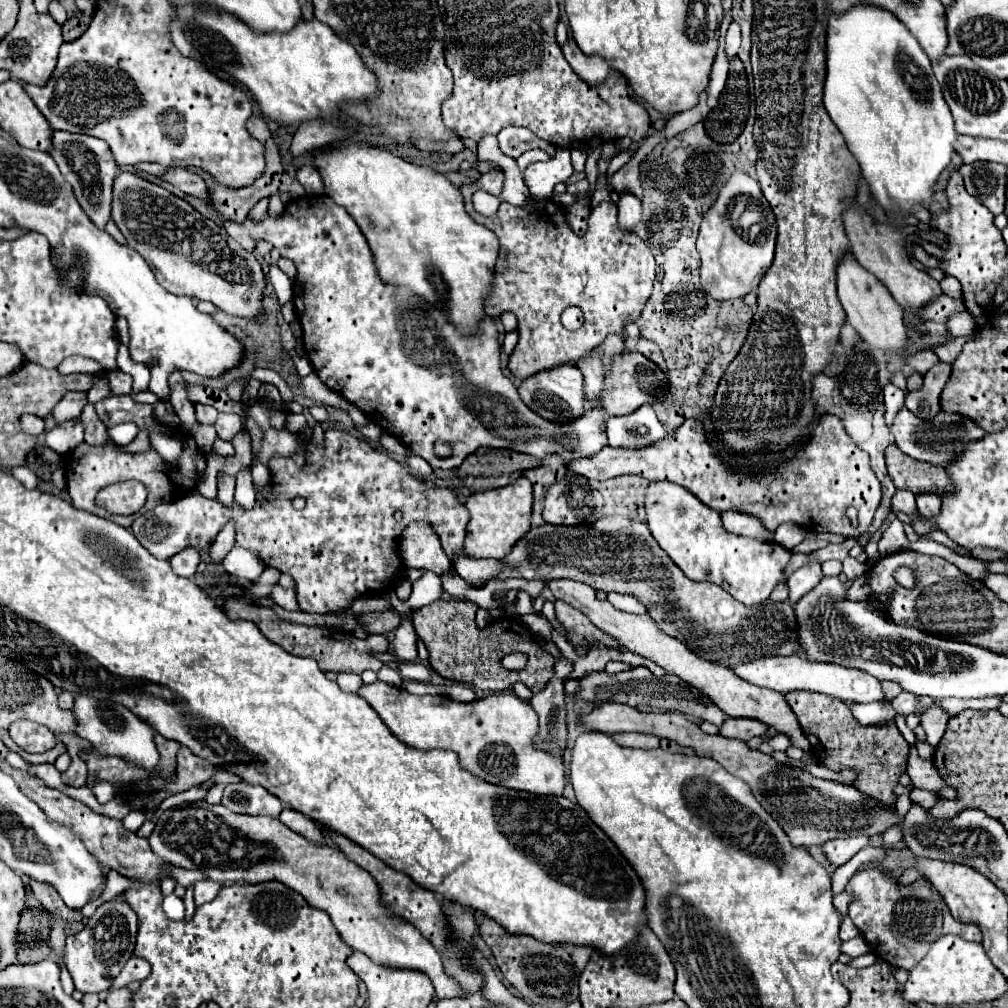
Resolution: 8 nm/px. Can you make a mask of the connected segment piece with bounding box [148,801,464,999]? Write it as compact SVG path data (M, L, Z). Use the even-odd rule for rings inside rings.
M206 801L182 803L158 817L148 841L152 851L164 861L184 869L200 869L216 883L280 881L302 893L314 909L326 911L340 937L352 949L362 951L380 965L424 971L432 979L438 999L464 997L460 985L444 973L434 945L414 925L396 917L380 903L380 889L372 875L348 861L338 849L318 847L274 817L238 815L224 805L210 805Z

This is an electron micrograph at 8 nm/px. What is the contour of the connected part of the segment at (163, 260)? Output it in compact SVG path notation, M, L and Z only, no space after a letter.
M120 173L114 181L112 219L128 245L148 261L158 283L174 295L210 301L228 315L260 321L264 317L264 271L254 253L242 249L224 227L202 217L184 199L134 173Z

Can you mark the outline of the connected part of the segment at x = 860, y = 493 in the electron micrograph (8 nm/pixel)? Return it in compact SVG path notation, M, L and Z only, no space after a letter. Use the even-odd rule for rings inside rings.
M822 415L820 423L816 425L816 429L810 435L810 441L792 457L786 459L780 467L776 467L774 471L760 471L760 475L744 471L744 469L732 469L728 463L724 463L718 453L712 449L712 445L708 443L708 435L702 427L702 421L698 419L686 419L672 435L648 445L648 449L612 449L606 447L600 453L596 453L594 457L588 459L576 459L568 465L570 471L584 475L586 479L596 479L596 481L606 481L612 477L620 477L620 475L640 475L648 481L672 481L672 483L680 483L682 487L686 487L690 493L694 493L704 505L712 507L714 511L742 511L748 513L752 517L758 517L766 529L776 531L776 527L780 523L792 521L796 525L804 525L806 529L812 531L832 531L832 533L840 533L844 537L854 537L854 535L862 535L870 523L872 517L880 505L882 499L882 487L878 477L874 475L872 467L870 467L870 457L868 453L864 453L862 449L858 449L858 445L848 437L848 433L844 431L842 421L836 415ZM846 507L856 507L858 509L858 521L852 523L844 511Z

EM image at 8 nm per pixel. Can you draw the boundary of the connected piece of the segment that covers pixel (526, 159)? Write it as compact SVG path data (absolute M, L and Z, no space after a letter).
M532 149L523 153L518 159L516 159L518 168L523 177L523 173L527 166L535 161L546 161L549 160L550 156L541 149Z

